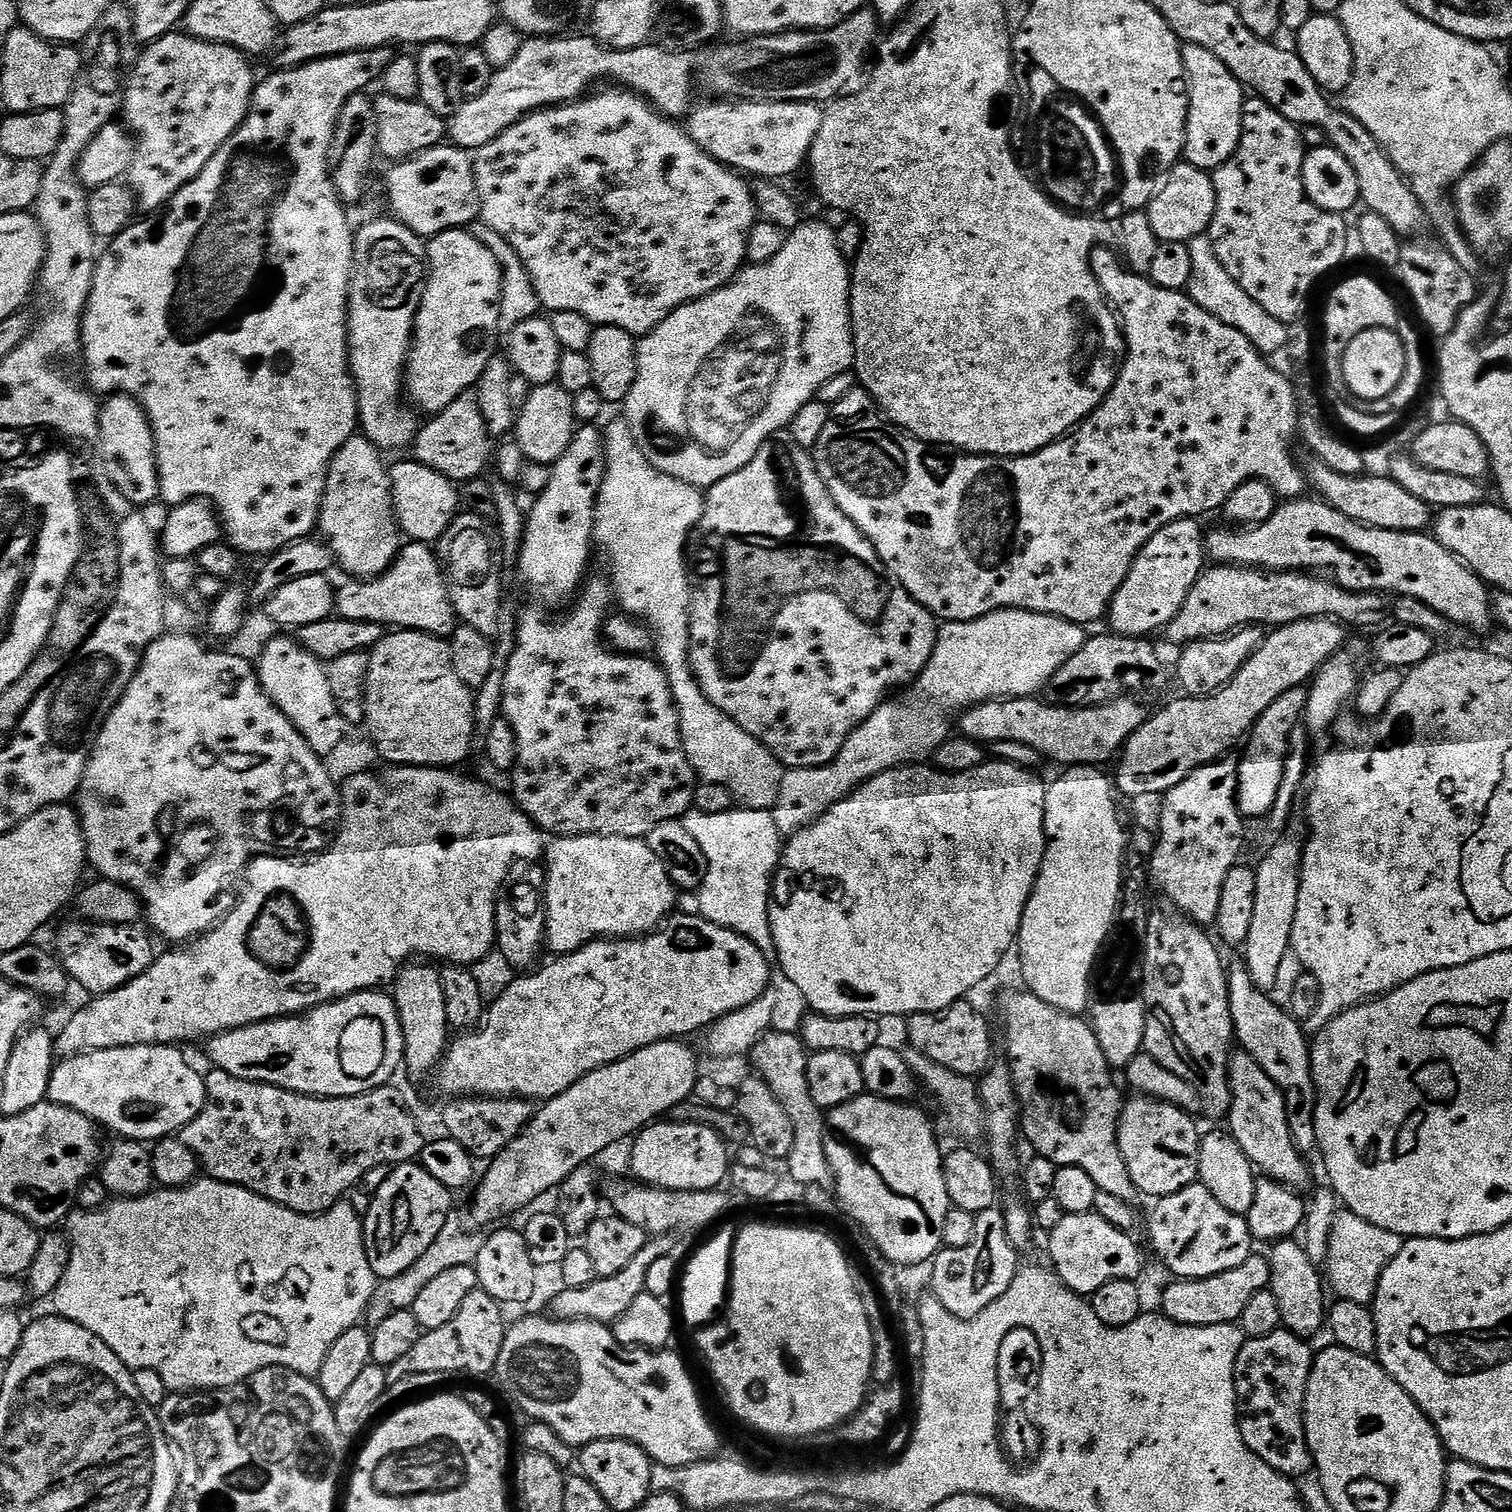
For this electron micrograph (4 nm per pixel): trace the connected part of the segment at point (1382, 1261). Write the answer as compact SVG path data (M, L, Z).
M1347 1210L1341 1211L1336 1217L1329 1238L1326 1278L1331 1291L1333 1288L1339 1299L1371 1305L1376 1296L1378 1282L1382 1278L1382 1270L1390 1266L1392 1259L1402 1250L1404 1242L1403 1236L1390 1230L1382 1230L1382 1226L1374 1226L1374 1222L1358 1218L1358 1214Z

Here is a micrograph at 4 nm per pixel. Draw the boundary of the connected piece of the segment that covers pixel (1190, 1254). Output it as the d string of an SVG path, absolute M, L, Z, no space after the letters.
M1197 1182L1169 1196L1161 1196L1155 1204L1156 1209L1148 1220L1148 1236L1157 1258L1173 1272L1173 1277L1210 1278L1234 1270L1234 1266L1242 1266L1242 1262L1253 1255L1254 1241L1247 1219L1226 1210L1204 1184Z

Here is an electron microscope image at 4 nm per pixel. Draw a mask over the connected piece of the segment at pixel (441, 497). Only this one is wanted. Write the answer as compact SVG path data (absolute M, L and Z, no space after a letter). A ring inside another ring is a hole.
M408 458L401 464L392 464L392 506L396 509L396 522L409 541L418 544L435 545L442 534L452 525L462 508L462 496L457 485L442 474L422 466L415 458Z

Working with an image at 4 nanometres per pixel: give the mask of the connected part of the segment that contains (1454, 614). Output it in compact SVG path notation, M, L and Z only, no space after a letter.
M1297 498L1281 503L1266 522L1255 526L1224 526L1209 531L1206 552L1217 565L1231 564L1264 570L1323 570L1331 579L1351 592L1379 592L1418 598L1426 606L1438 610L1453 625L1461 624L1472 632L1484 632L1493 627L1492 601L1489 585L1485 584L1468 565L1437 542L1435 535L1424 532L1391 532L1367 528L1346 518L1319 498Z

